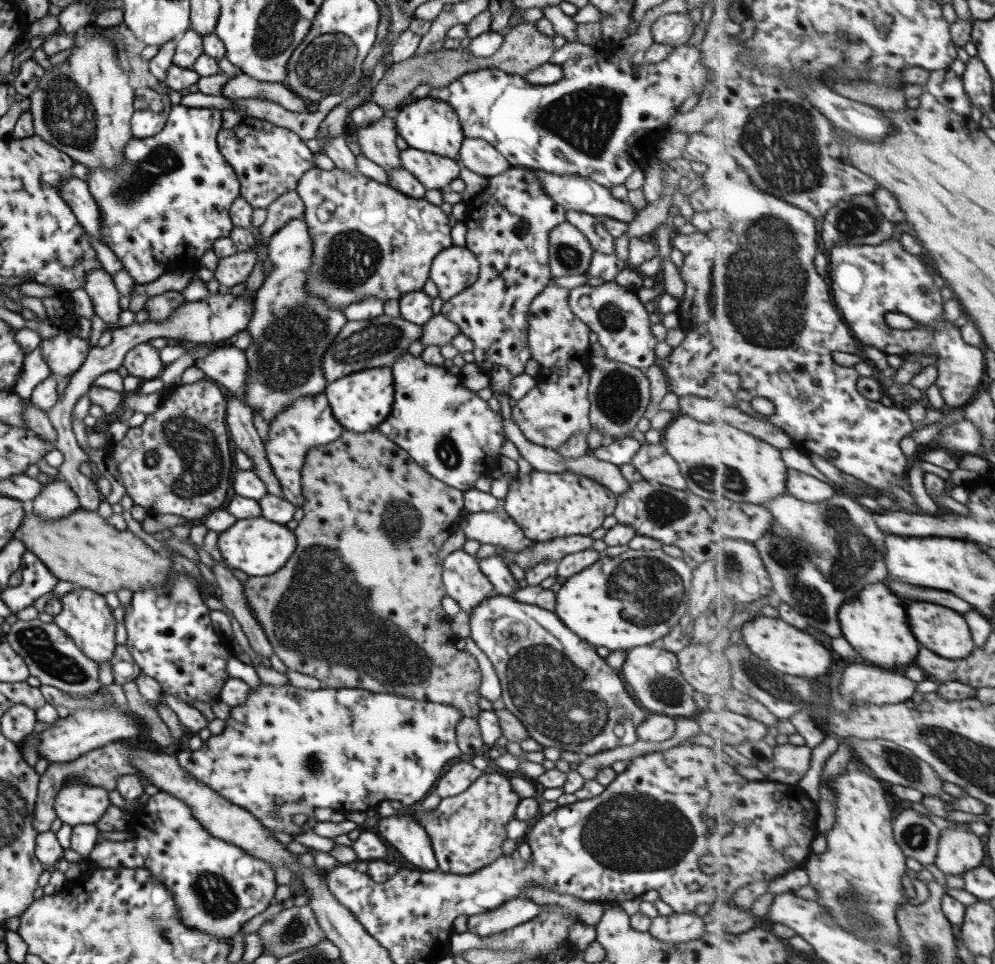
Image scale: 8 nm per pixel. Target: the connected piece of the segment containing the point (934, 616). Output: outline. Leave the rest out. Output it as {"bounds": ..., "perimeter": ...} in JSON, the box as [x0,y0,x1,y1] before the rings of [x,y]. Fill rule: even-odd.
{"bounds":[908,602,977,660],"perimeter":[[[914,602],[908,608],[908,612],[912,612],[912,630],[916,632],[916,636],[920,636],[920,642],[930,650],[938,652],[940,656],[952,658],[952,660],[966,659],[977,650],[975,637],[964,614],[952,608],[944,608],[940,604],[930,604],[930,602]]]}

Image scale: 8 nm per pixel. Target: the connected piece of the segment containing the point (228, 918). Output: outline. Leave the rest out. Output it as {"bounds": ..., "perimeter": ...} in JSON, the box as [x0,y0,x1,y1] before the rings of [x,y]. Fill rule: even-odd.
{"bounds":[88,791,277,940],"perimeter":[[[159,791],[143,799],[143,803],[129,813],[126,830],[133,837],[125,841],[100,839],[90,851],[88,861],[100,868],[145,868],[164,883],[174,896],[182,923],[214,937],[232,940],[248,920],[260,914],[275,898],[277,889],[275,870],[270,863],[256,859],[243,848],[228,843],[208,833],[202,823],[192,815],[192,809],[174,795]]]}

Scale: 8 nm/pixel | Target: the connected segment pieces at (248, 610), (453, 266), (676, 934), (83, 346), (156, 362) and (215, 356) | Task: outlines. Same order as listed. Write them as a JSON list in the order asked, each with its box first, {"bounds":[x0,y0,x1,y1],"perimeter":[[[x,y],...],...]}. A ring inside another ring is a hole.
[{"bounds":[212,561,273,658],"perimeter":[[[215,561],[212,572],[222,592],[220,600],[232,611],[236,620],[240,623],[252,649],[258,656],[264,655],[264,657],[269,658],[273,653],[272,646],[259,621],[255,618],[252,608],[248,605],[242,583],[234,577],[231,568],[222,566],[219,562]]]},{"bounds":[429,246,478,301],"perimeter":[[[452,246],[439,252],[429,271],[429,279],[437,286],[444,301],[460,294],[478,278],[476,255],[465,246]]]},{"bounds":[649,910,709,944],"perimeter":[[[702,910],[692,913],[657,915],[651,919],[649,933],[656,939],[670,944],[688,943],[696,940],[709,927]]]},{"bounds":[40,329,90,377],"perimeter":[[[62,329],[52,338],[40,338],[40,348],[42,359],[53,374],[65,377],[74,374],[84,364],[90,346],[86,340]]]},{"bounds":[122,342,166,381],"perimeter":[[[142,342],[128,350],[122,366],[128,370],[130,376],[136,376],[142,381],[161,376],[166,367],[160,358],[159,350],[149,342]]]},{"bounds":[193,344,248,406],"perimeter":[[[232,344],[215,347],[208,356],[193,360],[206,378],[214,380],[225,391],[234,393],[247,406],[244,385],[248,381],[248,360],[245,352]]]}]

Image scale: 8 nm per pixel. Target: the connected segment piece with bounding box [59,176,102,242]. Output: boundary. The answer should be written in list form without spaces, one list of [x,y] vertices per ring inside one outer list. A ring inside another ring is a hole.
[[[70,176],[62,180],[59,187],[59,196],[72,210],[75,218],[84,227],[86,234],[94,236],[102,242],[99,209],[88,191],[87,182]]]

